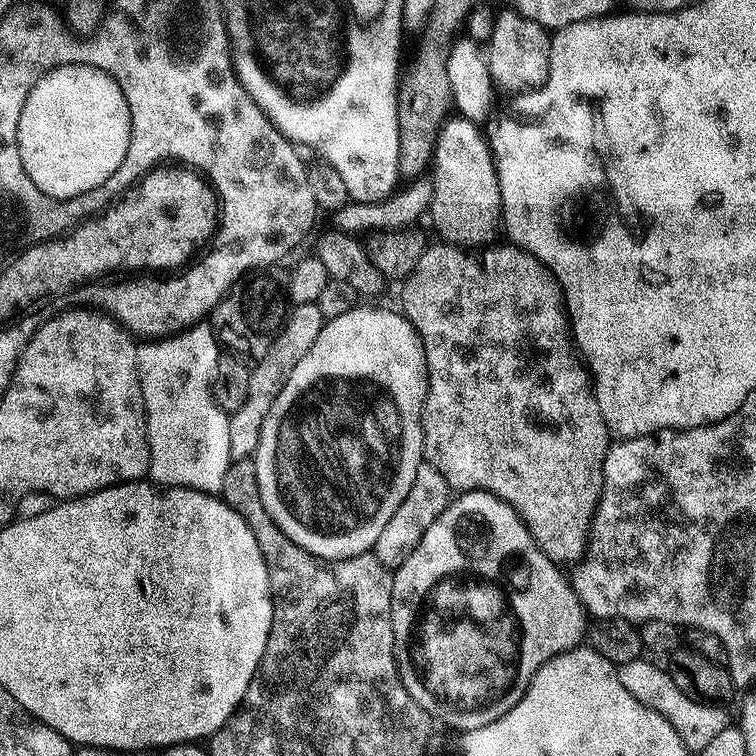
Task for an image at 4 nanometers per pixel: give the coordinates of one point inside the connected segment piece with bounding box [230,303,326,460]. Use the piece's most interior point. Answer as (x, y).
(301, 329)

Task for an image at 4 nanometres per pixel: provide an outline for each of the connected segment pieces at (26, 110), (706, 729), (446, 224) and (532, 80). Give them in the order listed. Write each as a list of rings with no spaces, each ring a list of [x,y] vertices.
[[[63,64],[61,68],[56,68],[53,72],[47,72],[32,87],[26,98],[26,106],[22,106],[22,118],[18,118],[18,150],[22,158],[22,166],[26,170],[26,174],[30,174],[30,182],[34,182],[34,186],[38,186],[38,190],[42,190],[42,194],[46,194],[55,200],[69,200],[75,196],[81,196],[105,184],[114,174],[114,170],[118,170],[118,166],[122,166],[122,162],[129,155],[131,129],[130,106],[126,102],[126,94],[120,83],[110,73],[92,68],[89,64]]]
[[[639,658],[619,665],[616,670],[618,682],[622,682],[622,686],[626,686],[626,690],[630,690],[630,694],[634,694],[638,702],[642,702],[642,706],[653,708],[658,714],[662,714],[662,718],[666,718],[666,722],[670,722],[670,726],[678,730],[678,738],[682,738],[688,748],[699,750],[710,746],[710,741],[723,728],[729,727],[727,711],[724,708],[694,702],[694,698],[686,698],[686,694],[682,694],[682,690],[674,686],[674,678],[670,678],[668,671],[663,667],[655,668],[651,663],[655,664],[651,659]]]
[[[456,114],[445,119],[444,125],[436,139],[436,149],[432,152],[430,165],[430,183],[432,186],[432,206],[430,217],[432,224],[441,241],[455,244],[461,248],[476,250],[479,244],[488,246],[497,239],[498,229],[501,227],[500,218],[500,187],[496,173],[496,161],[492,158],[489,141],[480,133],[481,125],[475,120],[468,120],[465,116]]]
[[[517,10],[511,12],[500,12],[496,16],[496,21],[492,24],[492,37],[486,43],[486,55],[488,58],[488,69],[493,81],[504,88],[516,88],[512,90],[527,90],[543,84],[548,77],[548,63],[550,62],[550,39],[549,29],[544,28],[537,21],[523,15]]]

